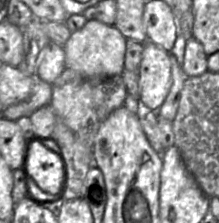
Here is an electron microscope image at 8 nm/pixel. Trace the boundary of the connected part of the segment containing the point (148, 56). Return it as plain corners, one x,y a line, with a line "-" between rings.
151,41
144,43
139,67
139,100
158,111
172,86
170,53

